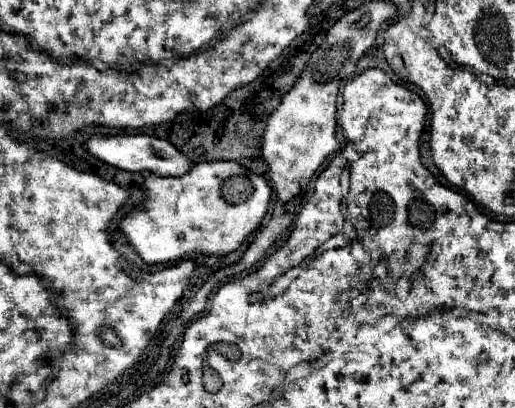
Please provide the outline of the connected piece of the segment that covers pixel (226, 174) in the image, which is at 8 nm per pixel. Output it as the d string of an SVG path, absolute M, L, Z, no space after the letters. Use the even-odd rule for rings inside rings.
M234 161L196 163L180 177L142 173L142 179L144 199L140 209L122 217L120 231L146 265L166 265L188 255L228 255L236 251L260 225L272 193L262 175ZM224 197L232 197L232 203Z

